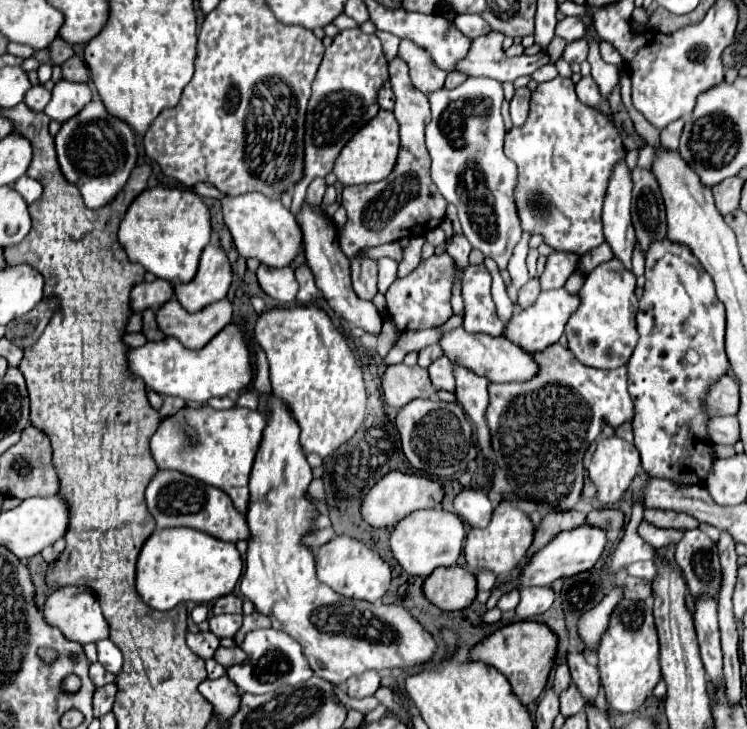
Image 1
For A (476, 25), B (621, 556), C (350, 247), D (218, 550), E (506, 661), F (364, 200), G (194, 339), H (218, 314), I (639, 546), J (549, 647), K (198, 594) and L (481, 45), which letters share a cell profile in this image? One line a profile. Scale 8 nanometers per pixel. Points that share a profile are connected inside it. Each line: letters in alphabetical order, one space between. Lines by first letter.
A
B I
C F
D K
E J
G H
L

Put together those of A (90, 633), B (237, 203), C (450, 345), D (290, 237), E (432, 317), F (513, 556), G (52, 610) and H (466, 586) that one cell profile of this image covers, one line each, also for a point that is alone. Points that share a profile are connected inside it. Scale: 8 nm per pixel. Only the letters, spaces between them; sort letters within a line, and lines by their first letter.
A G
B D
C
E
F
H

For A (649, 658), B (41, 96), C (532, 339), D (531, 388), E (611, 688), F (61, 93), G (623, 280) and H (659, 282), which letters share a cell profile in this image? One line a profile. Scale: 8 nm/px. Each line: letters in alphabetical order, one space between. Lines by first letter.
A E
B
C
D
F
G
H

